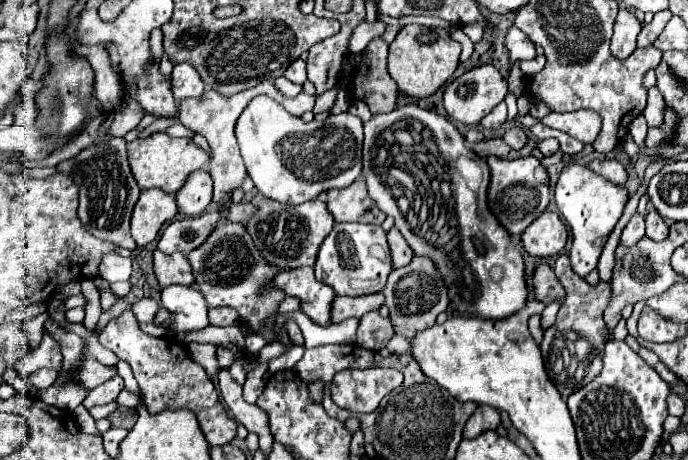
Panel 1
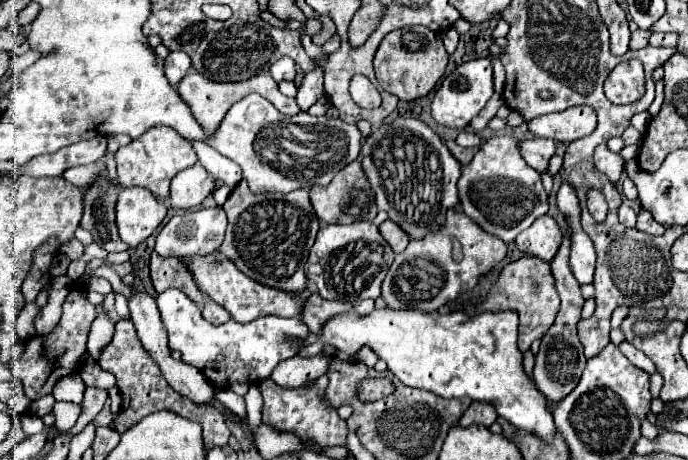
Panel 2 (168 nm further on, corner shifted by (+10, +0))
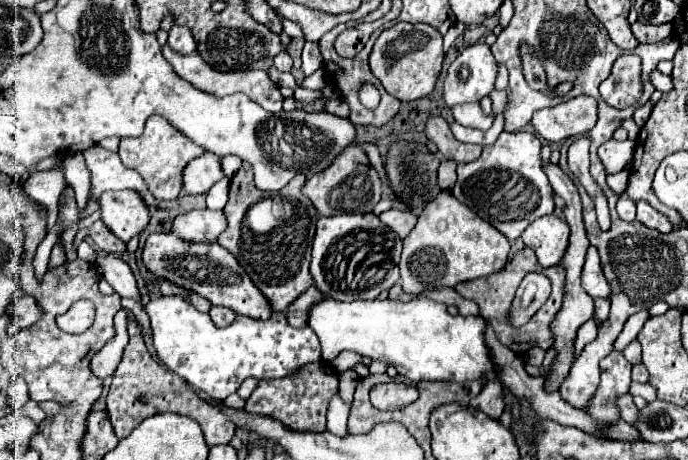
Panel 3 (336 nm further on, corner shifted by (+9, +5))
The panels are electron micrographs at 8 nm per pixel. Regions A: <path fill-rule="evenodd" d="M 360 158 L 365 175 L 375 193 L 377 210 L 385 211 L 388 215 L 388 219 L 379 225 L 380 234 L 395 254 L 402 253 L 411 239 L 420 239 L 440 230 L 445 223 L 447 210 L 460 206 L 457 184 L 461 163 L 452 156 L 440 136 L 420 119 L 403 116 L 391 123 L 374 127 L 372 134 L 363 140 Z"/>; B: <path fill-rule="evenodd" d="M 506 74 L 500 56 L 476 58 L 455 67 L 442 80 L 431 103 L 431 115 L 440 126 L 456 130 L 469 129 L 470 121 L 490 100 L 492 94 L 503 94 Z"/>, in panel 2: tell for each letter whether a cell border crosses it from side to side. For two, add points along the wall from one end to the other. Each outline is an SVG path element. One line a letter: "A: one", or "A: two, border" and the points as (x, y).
A: two, border (388, 218), (395, 222), (411, 238)
B: two, border (490, 56), (492, 74), (495, 91)

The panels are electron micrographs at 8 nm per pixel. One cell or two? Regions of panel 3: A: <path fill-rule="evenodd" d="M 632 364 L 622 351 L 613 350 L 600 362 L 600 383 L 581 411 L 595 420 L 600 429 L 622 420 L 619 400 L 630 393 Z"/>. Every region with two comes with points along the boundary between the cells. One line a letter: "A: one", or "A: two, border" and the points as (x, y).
A: one

